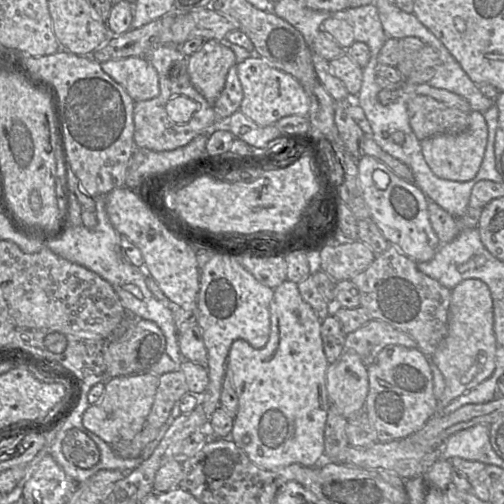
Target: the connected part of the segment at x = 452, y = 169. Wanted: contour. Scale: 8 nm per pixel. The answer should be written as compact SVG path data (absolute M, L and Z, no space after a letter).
M469 112L469 127L461 134L440 134L420 142L424 159L432 172L439 178L465 182L478 173L488 142L488 127L483 113Z

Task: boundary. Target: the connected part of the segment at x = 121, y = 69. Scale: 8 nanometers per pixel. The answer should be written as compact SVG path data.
M127 57L100 65L135 102L150 100L160 94L158 73L146 57Z

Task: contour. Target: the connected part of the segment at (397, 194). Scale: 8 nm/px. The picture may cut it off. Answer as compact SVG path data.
M362 155L359 159L358 179L370 218L391 246L416 263L431 260L440 241L431 226L427 197L421 189L414 182L403 180L384 163L369 155Z

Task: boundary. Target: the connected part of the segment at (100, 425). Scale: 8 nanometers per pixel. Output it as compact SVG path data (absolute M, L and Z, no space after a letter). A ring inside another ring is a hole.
M132 374L108 379L100 399L83 413L82 424L107 444L132 440L144 427L159 385L159 376Z

